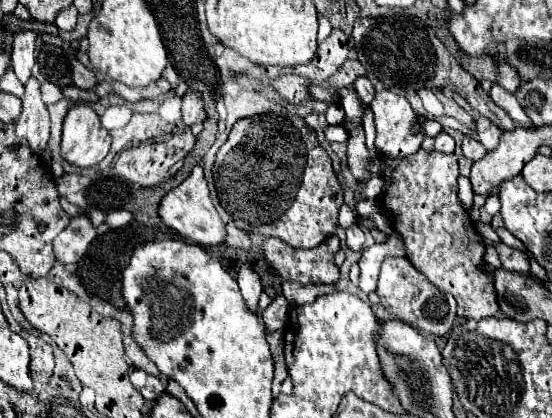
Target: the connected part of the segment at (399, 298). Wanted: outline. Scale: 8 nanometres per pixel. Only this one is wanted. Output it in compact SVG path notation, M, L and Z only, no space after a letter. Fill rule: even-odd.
M386 258L384 260L382 270L380 270L380 278L378 278L376 294L380 298L380 304L392 316L404 320L406 324L410 324L418 330L424 330L424 332L430 332L430 334L436 334L436 336L444 336L454 326L454 320L456 320L456 300L454 300L454 296L440 292L406 258Z

